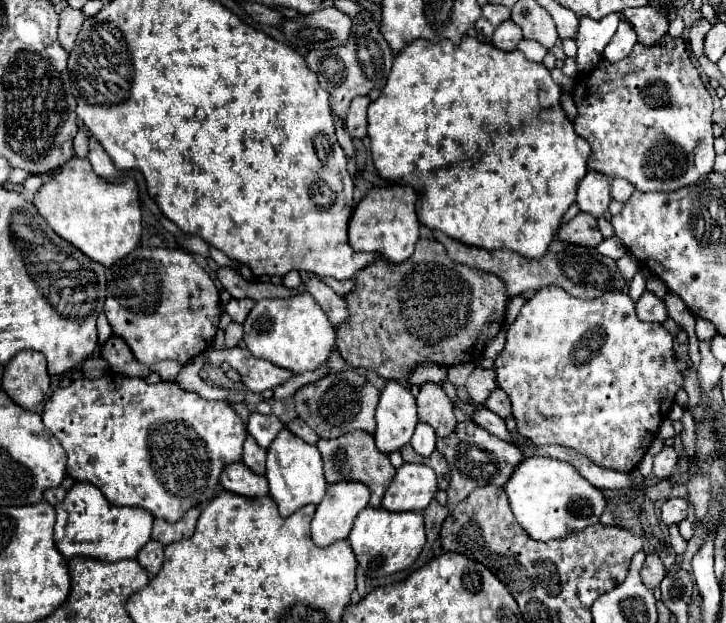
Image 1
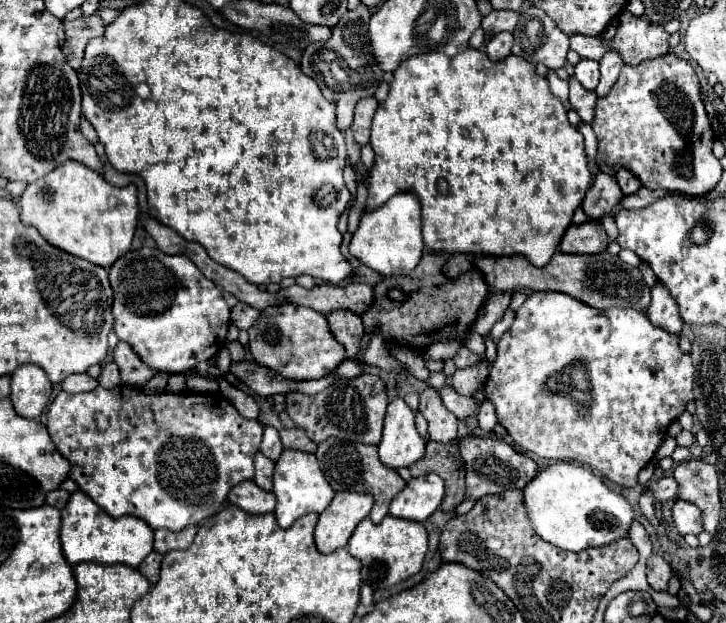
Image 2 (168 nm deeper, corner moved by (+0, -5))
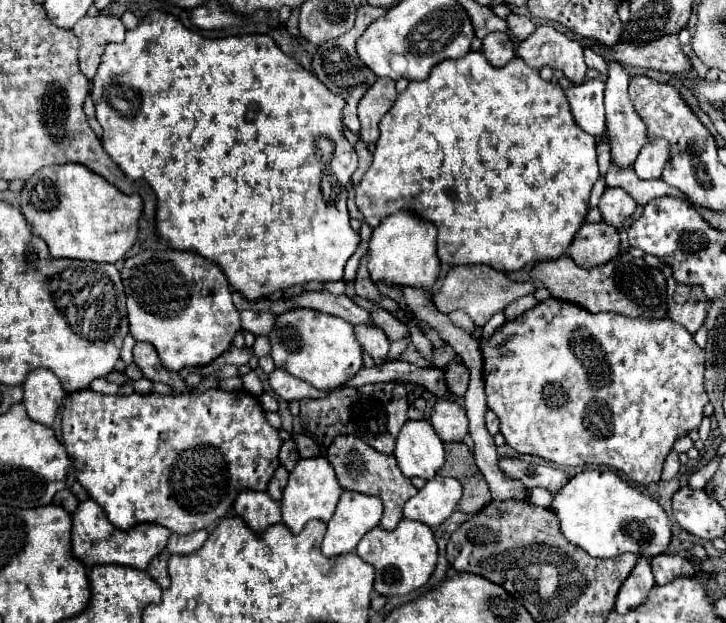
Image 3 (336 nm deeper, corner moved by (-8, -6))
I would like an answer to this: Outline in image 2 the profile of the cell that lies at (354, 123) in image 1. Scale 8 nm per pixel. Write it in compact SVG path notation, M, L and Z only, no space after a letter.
M362 98L362 102L358 102L358 106L356 106L356 116L354 116L354 122L352 122L352 134L354 134L354 140L360 146L368 144L372 118L374 118L376 108L378 108L376 98Z

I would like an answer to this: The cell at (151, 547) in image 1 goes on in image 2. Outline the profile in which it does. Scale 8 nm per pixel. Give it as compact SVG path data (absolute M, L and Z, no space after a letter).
M150 552L142 562L140 562L140 566L138 566L138 570L154 584L154 582L158 582L158 574L160 574L160 564L162 564L162 554L158 554L158 552Z

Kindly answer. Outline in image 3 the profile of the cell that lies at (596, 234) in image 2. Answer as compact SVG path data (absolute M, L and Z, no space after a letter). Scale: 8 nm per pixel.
M584 223L576 233L568 255L578 267L592 269L608 263L618 255L620 235L616 227L602 223Z

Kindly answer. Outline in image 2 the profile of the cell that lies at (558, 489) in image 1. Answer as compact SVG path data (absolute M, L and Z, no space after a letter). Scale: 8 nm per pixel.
M554 462L538 470L522 494L534 532L546 542L570 552L582 552L624 538L634 520L632 506L620 494L612 492L590 468L572 462Z

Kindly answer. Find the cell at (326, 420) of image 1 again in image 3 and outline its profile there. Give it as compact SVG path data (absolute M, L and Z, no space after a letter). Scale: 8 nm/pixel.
M368 383L362 387L334 389L322 399L300 401L300 421L322 447L328 447L338 435L356 435L376 451L392 453L396 435L408 421L408 407L408 393L402 383Z

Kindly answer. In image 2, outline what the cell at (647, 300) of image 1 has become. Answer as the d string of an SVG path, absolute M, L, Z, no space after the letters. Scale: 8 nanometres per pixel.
M656 284L652 288L652 302L646 308L646 316L650 318L650 322L670 334L678 334L682 328L682 320L678 314L678 304L674 302L672 294L668 292L668 288L664 284Z

